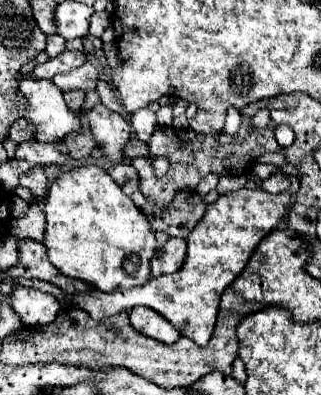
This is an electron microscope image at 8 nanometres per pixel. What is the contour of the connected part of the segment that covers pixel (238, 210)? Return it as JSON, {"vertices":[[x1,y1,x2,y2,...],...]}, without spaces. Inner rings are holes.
{"vertices":[[240,189,230,195,222,195,206,207,206,215,186,237,188,255,180,271,172,275,152,277,146,285,134,289,116,289,110,293,92,289,84,295,64,293,64,299,84,309,92,319,112,317,120,311,130,311,134,305,152,307,162,317,166,317,180,331,180,335,192,339,198,347,206,347,214,331,218,305,224,289,242,273,258,243,278,225,290,201,292,197,288,193,270,195,262,189]]}

